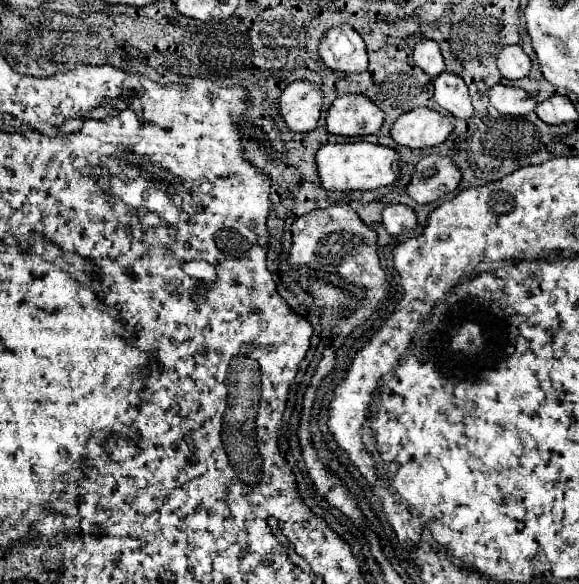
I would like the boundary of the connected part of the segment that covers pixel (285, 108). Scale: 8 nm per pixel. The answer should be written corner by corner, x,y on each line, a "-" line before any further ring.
306,80
290,82
278,98
282,116
288,128
294,132
308,132
316,128
322,110
322,100
322,90

